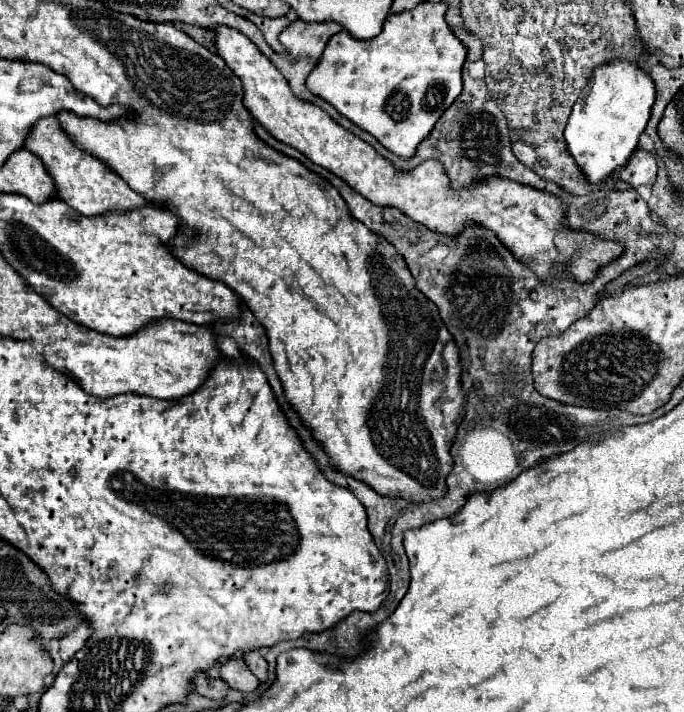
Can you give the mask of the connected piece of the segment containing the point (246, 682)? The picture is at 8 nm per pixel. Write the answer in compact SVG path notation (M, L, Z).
M227 658L223 664L221 664L221 670L219 670L219 676L231 686L231 688L237 688L237 690L243 690L243 692L251 692L259 686L259 680L251 674L249 666L245 664L243 658Z

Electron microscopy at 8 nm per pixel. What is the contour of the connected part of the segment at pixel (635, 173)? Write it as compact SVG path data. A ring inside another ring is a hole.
M637 150L635 156L631 158L631 162L627 162L627 166L623 166L623 170L619 170L617 176L619 176L619 180L623 180L627 186L631 186L635 190L639 186L653 186L655 176L657 176L655 156L651 152Z

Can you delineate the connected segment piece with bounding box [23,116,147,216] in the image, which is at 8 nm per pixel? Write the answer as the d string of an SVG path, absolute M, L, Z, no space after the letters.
M55 116L41 118L33 124L29 134L25 136L25 144L29 152L41 158L47 174L51 174L55 182L55 196L61 198L65 204L69 204L73 210L77 210L83 216L97 216L107 214L111 210L131 210L135 206L145 206L145 198L141 198L137 192L133 192L117 174L113 174L101 160L81 152L71 144L67 134L61 130Z

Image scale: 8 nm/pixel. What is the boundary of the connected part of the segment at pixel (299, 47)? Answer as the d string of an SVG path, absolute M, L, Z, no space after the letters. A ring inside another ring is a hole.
M293 22L289 24L281 36L279 42L291 56L307 56L313 60L319 60L323 54L323 48L327 40L341 30L335 22L321 22L321 24L309 24L309 22Z

